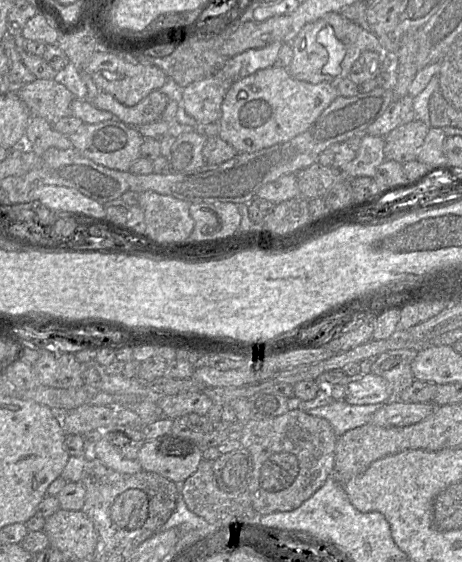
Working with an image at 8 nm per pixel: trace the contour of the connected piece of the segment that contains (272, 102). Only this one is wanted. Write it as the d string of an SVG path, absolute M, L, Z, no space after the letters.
M271 66L256 71L235 82L222 102L218 136L232 145L238 153L250 153L285 143L305 132L321 113L339 96L335 85L328 82L310 84L294 79L288 69Z

